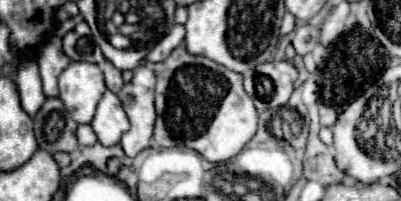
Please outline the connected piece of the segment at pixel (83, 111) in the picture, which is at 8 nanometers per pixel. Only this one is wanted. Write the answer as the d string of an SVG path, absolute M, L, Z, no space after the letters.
M70 62L60 74L58 84L60 100L64 100L70 116L78 124L90 124L96 114L96 104L106 92L102 70L90 62Z

